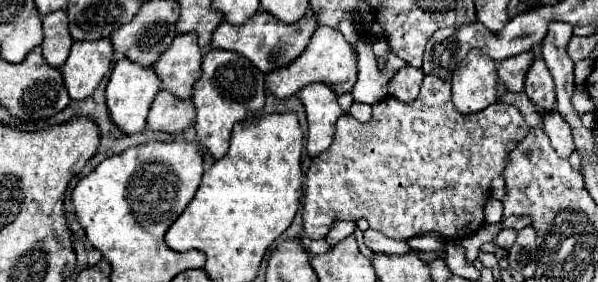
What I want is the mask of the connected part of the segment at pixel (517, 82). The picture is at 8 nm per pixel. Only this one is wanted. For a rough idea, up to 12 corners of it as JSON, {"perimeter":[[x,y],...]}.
{"perimeter":[[517,54],[499,64],[501,86],[521,92],[535,54]]}

